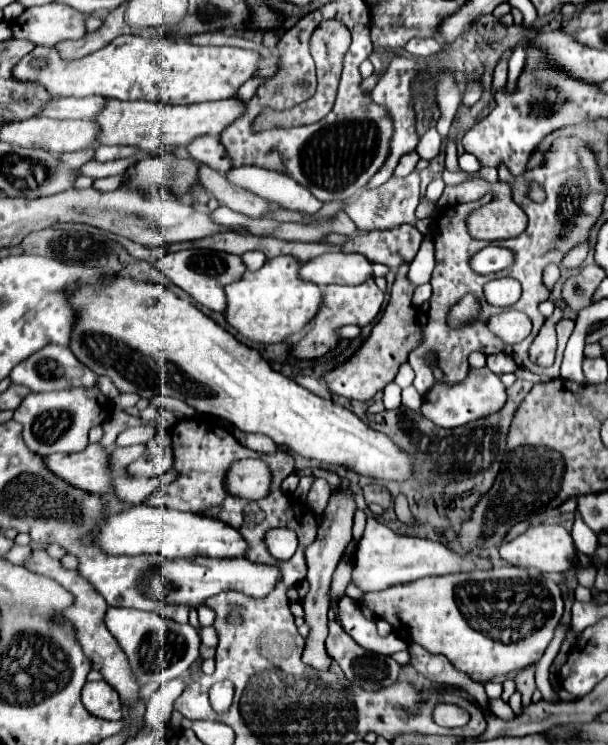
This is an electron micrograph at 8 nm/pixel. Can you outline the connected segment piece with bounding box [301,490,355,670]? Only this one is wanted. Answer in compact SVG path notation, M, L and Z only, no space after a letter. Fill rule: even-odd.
M339 490L333 492L329 498L329 504L321 516L321 526L317 530L315 542L311 542L305 548L305 560L307 560L307 582L309 582L309 592L301 600L305 608L305 622L311 628L311 634L307 638L307 646L303 652L303 660L311 664L317 670L327 670L331 658L325 652L325 638L327 638L327 612L331 608L331 582L335 568L339 566L341 558L345 556L345 550L351 542L351 526L353 526L353 514L355 514L355 502L351 498L349 490Z

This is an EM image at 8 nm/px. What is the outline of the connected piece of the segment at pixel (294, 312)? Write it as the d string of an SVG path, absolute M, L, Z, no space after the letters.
M283 254L267 260L263 268L243 274L239 282L227 284L227 322L243 336L263 344L281 342L287 336L301 332L315 318L323 304L321 288L301 278L301 266L303 262L299 258Z

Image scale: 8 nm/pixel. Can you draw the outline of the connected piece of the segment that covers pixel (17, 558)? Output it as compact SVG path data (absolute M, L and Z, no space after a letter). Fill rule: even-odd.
M13 546L3 558L9 560L11 564L23 564L31 554L31 546Z

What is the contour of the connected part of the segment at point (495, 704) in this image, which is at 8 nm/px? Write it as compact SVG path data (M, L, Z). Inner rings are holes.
M501 698L491 700L491 712L493 712L497 718L501 718L501 720L507 720L507 722L515 720L513 710L511 710L511 708L509 708L509 704L507 704L505 700L501 700Z

